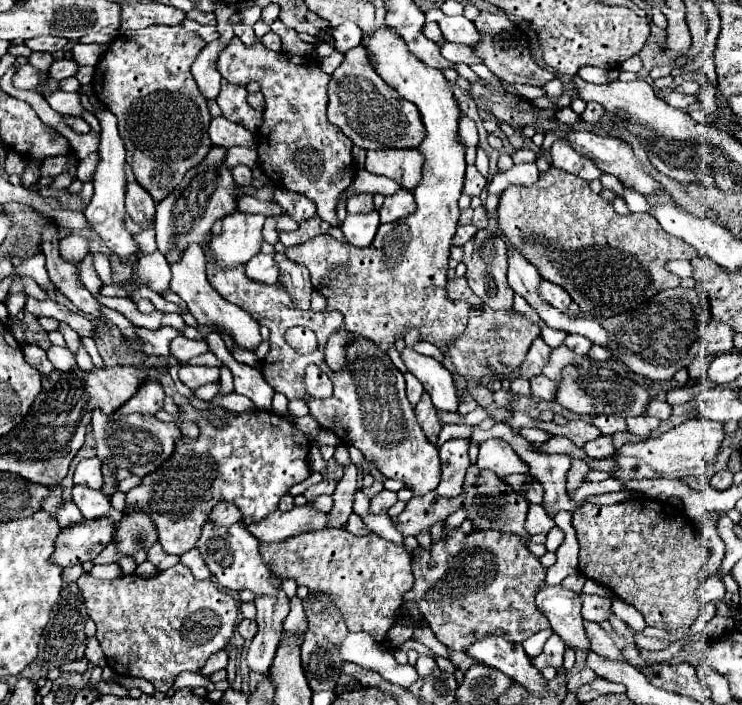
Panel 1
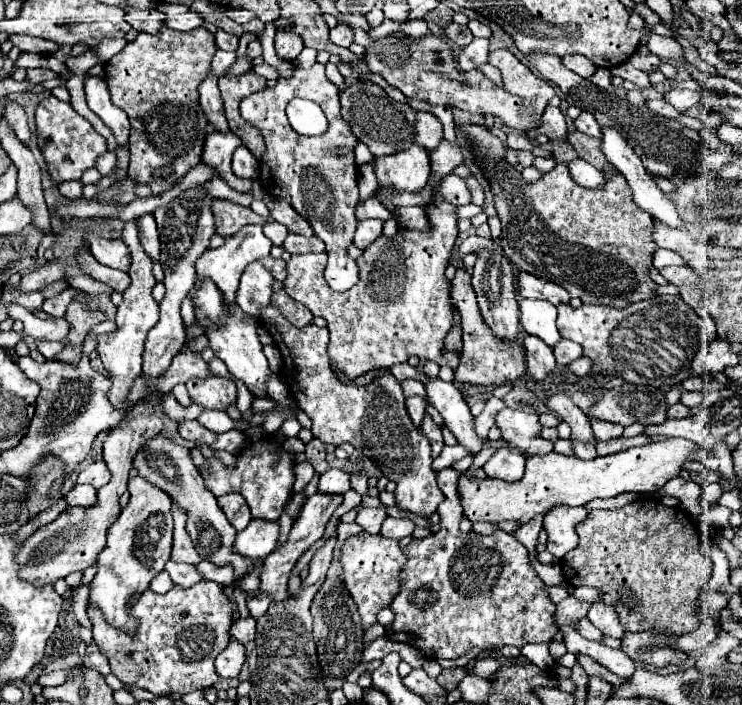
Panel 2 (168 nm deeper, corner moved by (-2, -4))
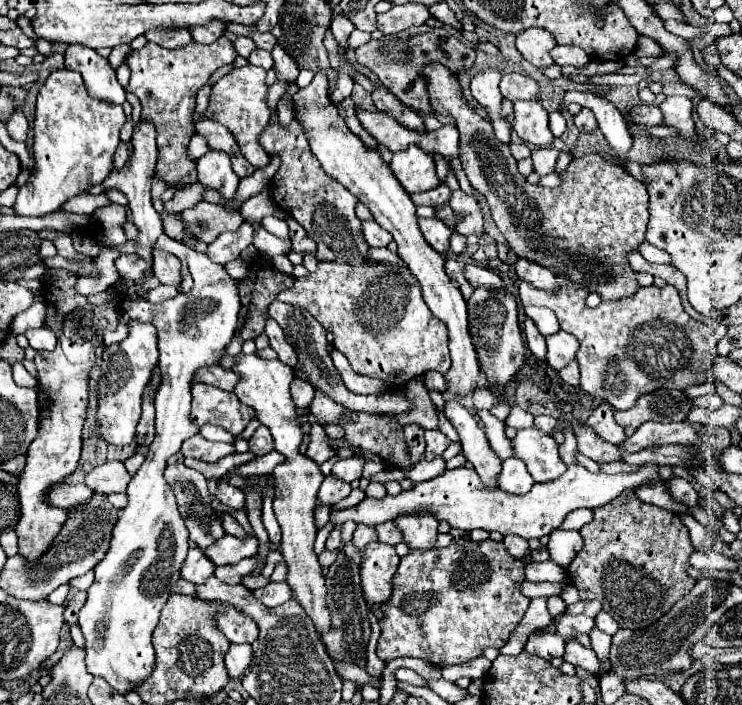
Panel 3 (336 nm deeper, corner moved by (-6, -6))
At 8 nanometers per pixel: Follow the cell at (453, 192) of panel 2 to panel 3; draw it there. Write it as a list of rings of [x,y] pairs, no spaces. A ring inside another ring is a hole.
[[[439,184],[439,186],[433,188],[433,190],[419,192],[419,194],[409,194],[409,196],[411,196],[411,200],[413,200],[415,206],[439,206],[439,204],[449,202],[451,190],[449,190],[445,184]]]

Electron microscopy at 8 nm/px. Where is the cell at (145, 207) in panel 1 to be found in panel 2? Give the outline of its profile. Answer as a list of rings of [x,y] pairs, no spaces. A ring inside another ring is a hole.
[[[143,214],[143,216],[135,218],[135,224],[139,230],[141,246],[145,248],[149,258],[153,262],[157,262],[159,260],[159,234],[157,234],[157,224],[155,224],[153,214]]]

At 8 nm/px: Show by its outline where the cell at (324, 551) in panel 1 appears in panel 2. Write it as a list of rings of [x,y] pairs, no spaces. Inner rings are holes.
[[[361,532],[357,536],[351,536],[343,542],[339,550],[339,564],[341,564],[341,582],[351,594],[353,602],[357,604],[357,610],[361,614],[363,630],[369,630],[373,624],[377,624],[377,612],[381,608],[387,608],[395,594],[401,590],[399,582],[399,570],[405,566],[407,556],[399,548],[397,540],[383,538],[383,534],[367,534]]]

